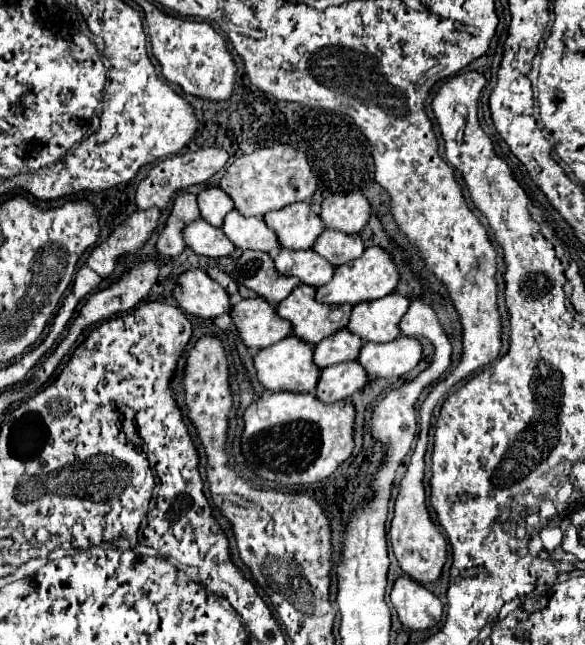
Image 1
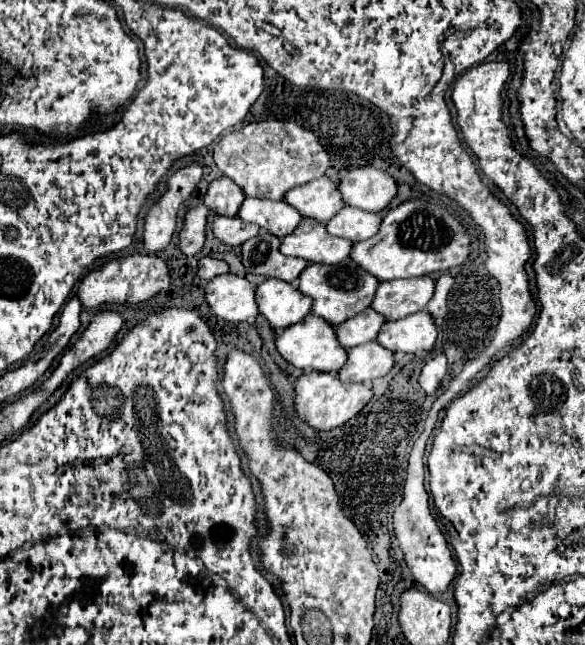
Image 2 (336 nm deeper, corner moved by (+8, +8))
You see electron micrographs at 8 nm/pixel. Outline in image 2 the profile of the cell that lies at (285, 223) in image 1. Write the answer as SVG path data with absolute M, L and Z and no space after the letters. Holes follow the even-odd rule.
M320 177L302 187L290 189L284 195L284 201L298 209L302 217L318 219L320 223L328 223L344 207L336 183L328 177Z

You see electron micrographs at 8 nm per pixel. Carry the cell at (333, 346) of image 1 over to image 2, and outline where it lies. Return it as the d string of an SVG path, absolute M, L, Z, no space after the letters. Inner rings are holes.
M366 309L362 313L358 313L356 317L340 323L336 327L336 339L344 349L352 349L356 345L374 341L384 321L386 319L382 319L382 315Z

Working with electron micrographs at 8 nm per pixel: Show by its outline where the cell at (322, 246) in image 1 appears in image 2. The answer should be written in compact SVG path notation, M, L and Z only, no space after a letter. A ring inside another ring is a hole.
M344 207L338 215L334 215L334 219L326 223L326 229L334 237L342 237L356 243L376 235L380 221L382 219L376 213L368 213L356 207Z

